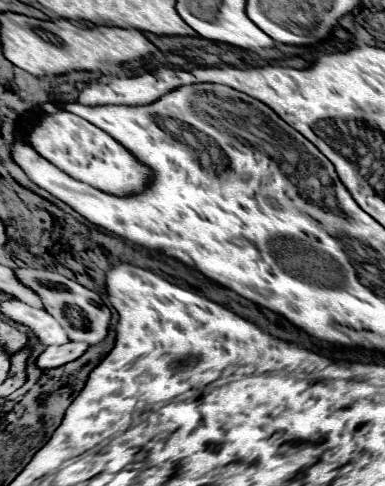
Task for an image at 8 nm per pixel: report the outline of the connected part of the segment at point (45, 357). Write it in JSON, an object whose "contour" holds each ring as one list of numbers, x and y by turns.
{"contour":[[74,341,66,343,66,345,60,345,60,347,46,347,44,353,38,357,36,365,40,369,56,369,56,367,62,367,70,361,76,361,88,349,90,349,88,343,74,343]]}

